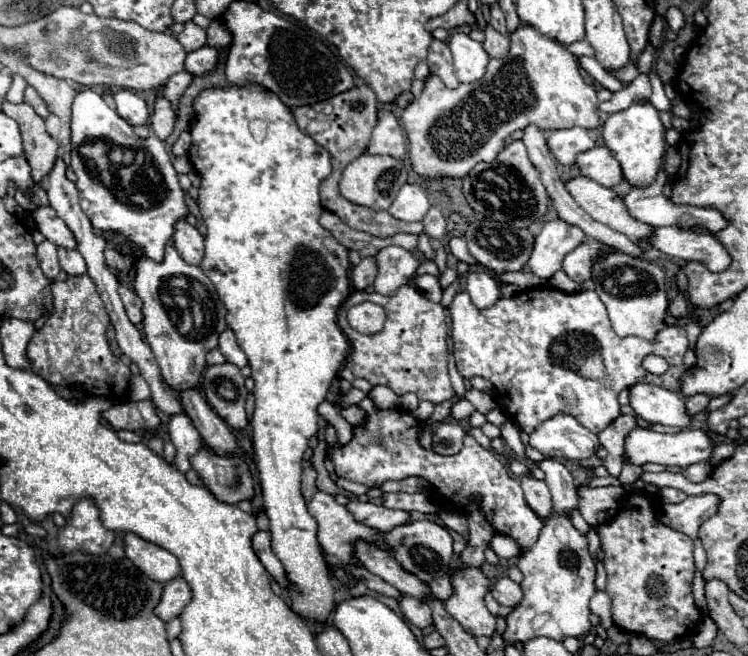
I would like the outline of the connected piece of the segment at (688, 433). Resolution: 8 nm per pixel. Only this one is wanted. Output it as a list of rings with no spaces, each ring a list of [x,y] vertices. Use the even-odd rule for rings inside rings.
[[[634,428],[624,440],[624,462],[636,464],[636,466],[656,462],[656,464],[662,464],[662,466],[688,468],[690,464],[710,460],[712,448],[714,448],[714,444],[712,444],[708,432],[704,432],[704,430],[682,430],[678,434],[660,434],[660,432],[654,432],[654,430]]]

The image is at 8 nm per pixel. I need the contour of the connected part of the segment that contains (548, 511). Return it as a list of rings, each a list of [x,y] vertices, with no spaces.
[[[524,474],[520,478],[520,484],[522,484],[522,490],[524,490],[526,504],[534,512],[538,512],[538,516],[542,516],[542,520],[550,518],[554,514],[554,506],[552,506],[552,500],[550,500],[550,492],[548,492],[546,482],[544,480],[534,480],[528,474]]]

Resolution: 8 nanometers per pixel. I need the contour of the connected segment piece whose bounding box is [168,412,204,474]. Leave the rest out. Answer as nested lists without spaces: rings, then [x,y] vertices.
[[[180,412],[176,416],[170,418],[168,424],[168,432],[170,432],[170,440],[176,446],[176,458],[174,458],[174,466],[180,472],[188,472],[192,468],[190,460],[192,456],[202,448],[202,436],[200,432],[194,428],[194,424],[190,424],[190,418],[186,416],[186,412]]]

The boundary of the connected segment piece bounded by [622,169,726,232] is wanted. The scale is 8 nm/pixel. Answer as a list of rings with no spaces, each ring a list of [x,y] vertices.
[[[665,170],[658,172],[658,178],[652,186],[648,188],[632,188],[632,192],[628,192],[626,196],[622,196],[622,202],[626,204],[626,210],[630,212],[630,216],[634,216],[634,220],[642,220],[644,224],[650,226],[706,226],[712,232],[718,232],[726,226],[726,220],[722,218],[722,214],[718,210],[712,208],[694,208],[694,206],[676,206],[672,204],[668,198],[664,198],[662,188],[668,181],[668,175]]]

